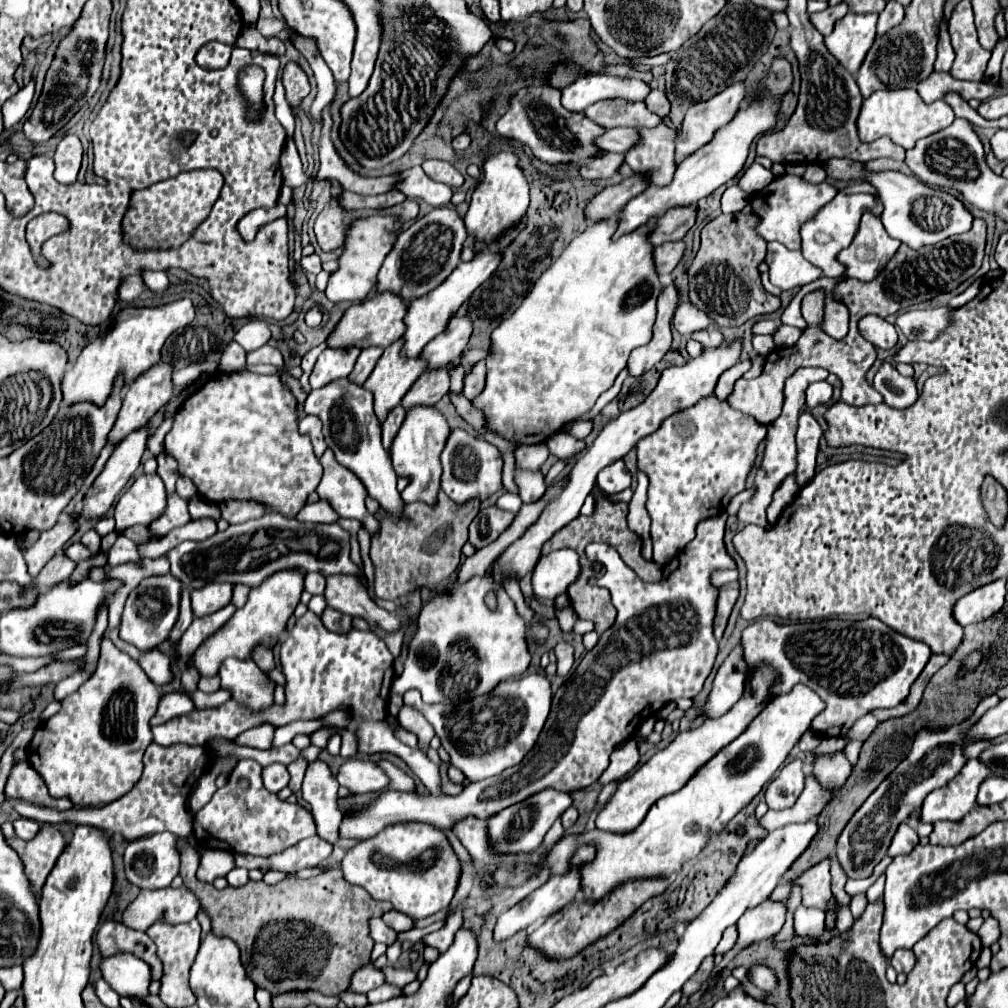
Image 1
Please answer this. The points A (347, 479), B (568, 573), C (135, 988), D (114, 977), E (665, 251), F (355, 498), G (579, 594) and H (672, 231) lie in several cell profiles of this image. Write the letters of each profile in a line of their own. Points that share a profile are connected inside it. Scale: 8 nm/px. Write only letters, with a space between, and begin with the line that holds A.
A F
B
C D
E
G
H

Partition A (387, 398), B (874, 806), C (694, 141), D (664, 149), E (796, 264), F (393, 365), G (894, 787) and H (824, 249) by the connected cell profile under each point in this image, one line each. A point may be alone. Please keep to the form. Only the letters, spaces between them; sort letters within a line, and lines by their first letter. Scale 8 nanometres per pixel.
A F
B G
C
D
E
H

